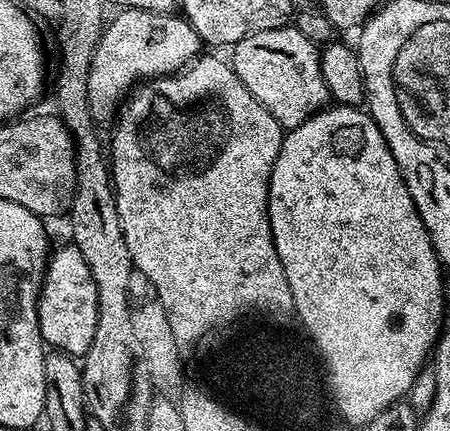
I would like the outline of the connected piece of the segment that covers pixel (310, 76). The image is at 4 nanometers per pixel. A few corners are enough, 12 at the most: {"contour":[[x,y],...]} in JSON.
{"contour":[[294,26],[232,45],[239,82],[282,129],[330,103]]}

